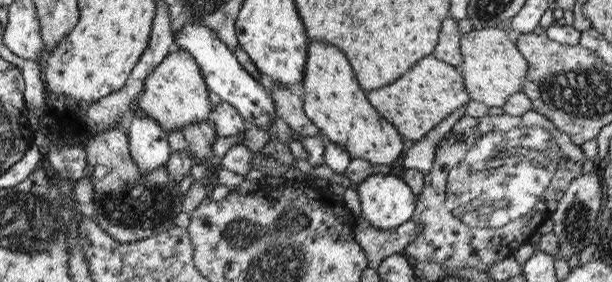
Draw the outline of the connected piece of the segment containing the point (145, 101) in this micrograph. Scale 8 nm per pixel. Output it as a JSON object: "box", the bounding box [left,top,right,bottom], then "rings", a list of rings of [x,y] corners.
{"box":[136,50,212,132],"rings":[[[174,50],[168,53],[143,80],[136,100],[136,110],[155,121],[164,132],[207,121],[212,108],[208,90],[194,60],[186,52]]]}

